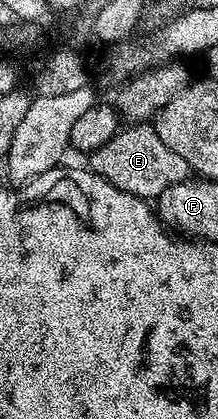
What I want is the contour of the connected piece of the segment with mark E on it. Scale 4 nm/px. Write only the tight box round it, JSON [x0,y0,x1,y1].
[88,123,192,199]

